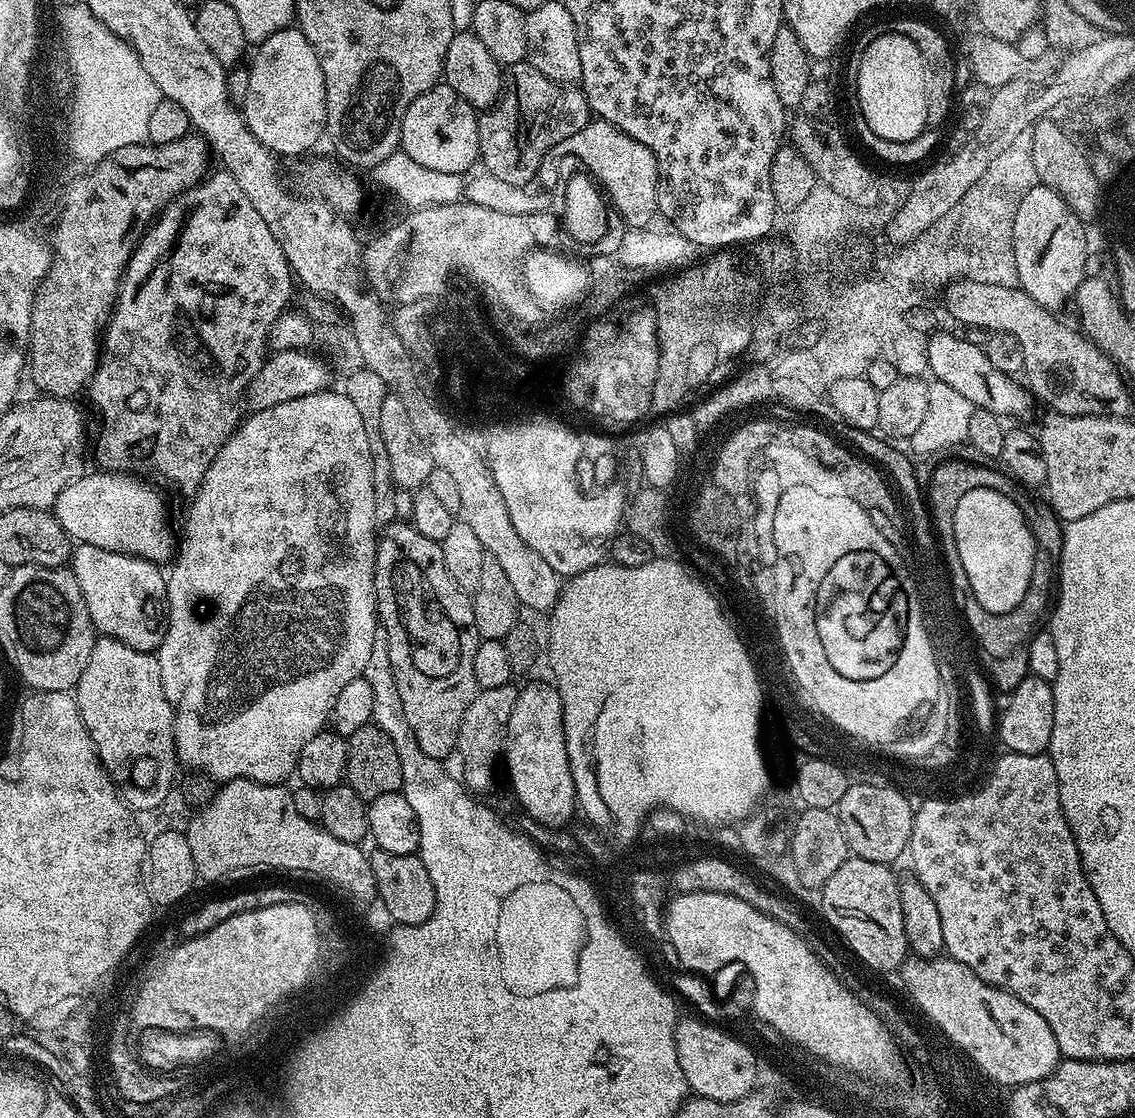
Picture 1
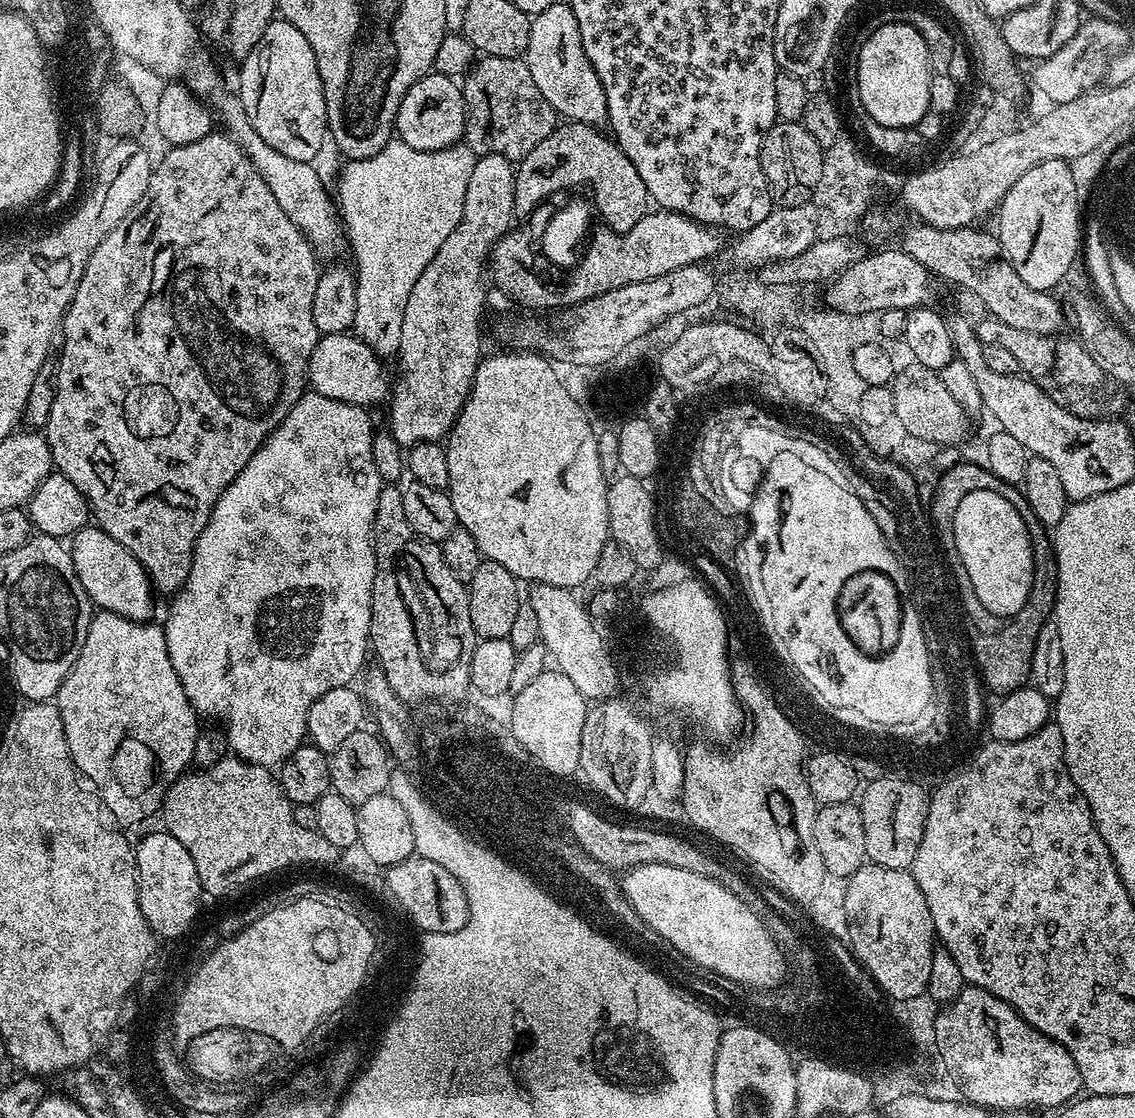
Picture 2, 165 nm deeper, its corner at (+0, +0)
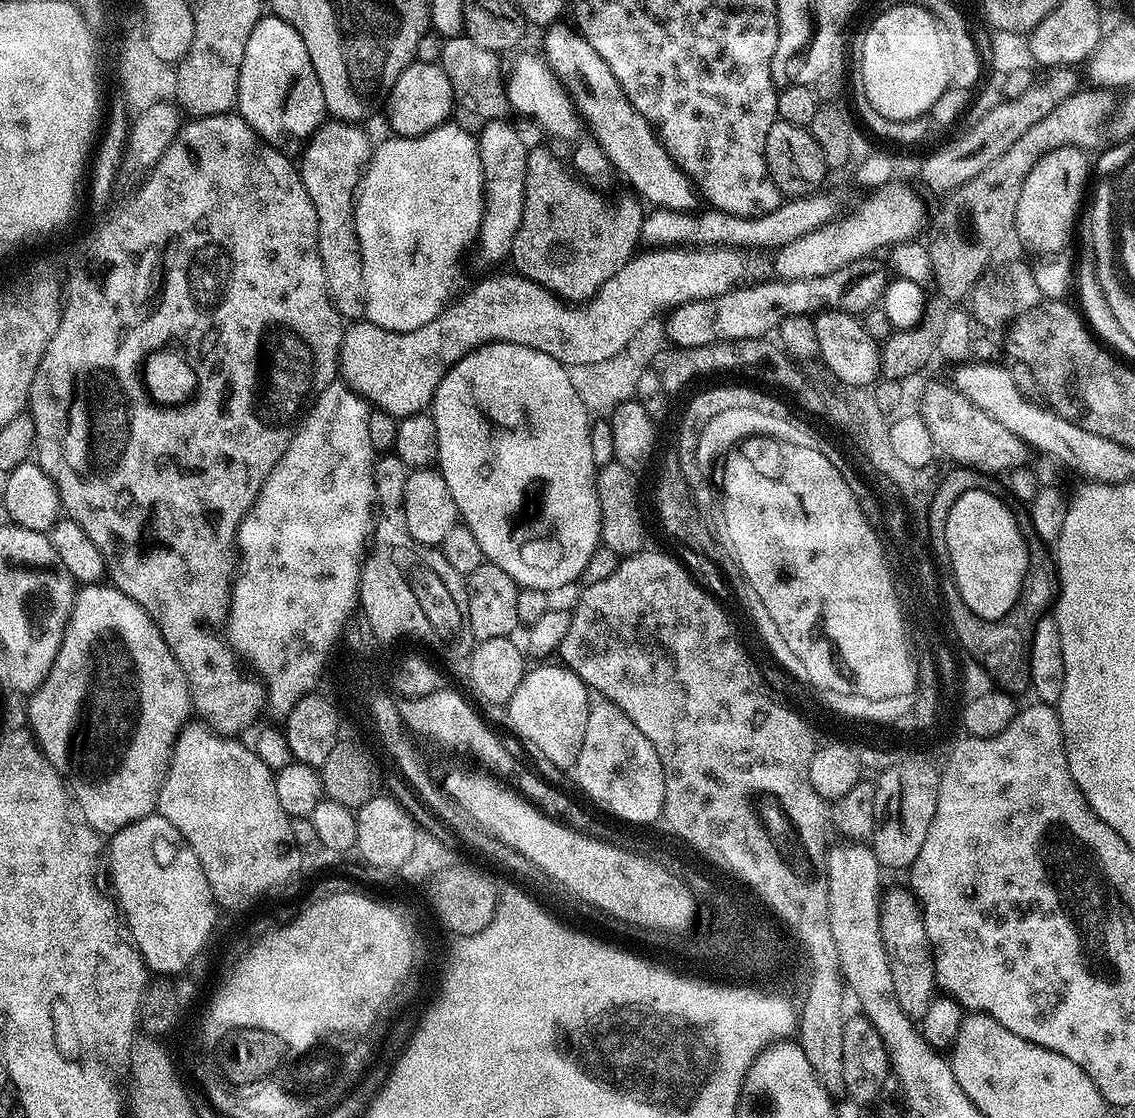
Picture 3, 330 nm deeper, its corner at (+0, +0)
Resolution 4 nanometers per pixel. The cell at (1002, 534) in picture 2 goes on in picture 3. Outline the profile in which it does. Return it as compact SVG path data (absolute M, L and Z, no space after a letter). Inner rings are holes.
M970 490L950 506L950 518L946 518L942 529L944 544L948 547L948 560L952 563L950 575L956 579L956 589L969 612L981 620L1000 620L1012 611L1020 596L1024 575L1028 569L1028 547L1018 530L1018 522L1012 509L994 494L982 490Z

